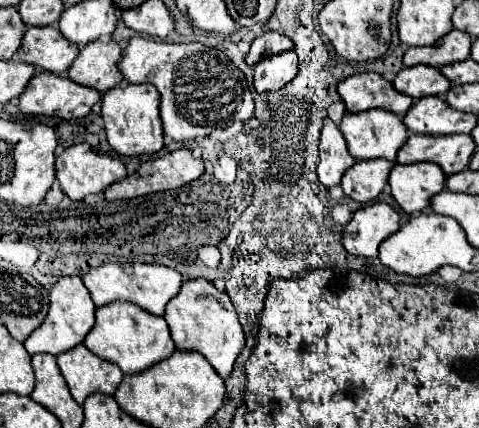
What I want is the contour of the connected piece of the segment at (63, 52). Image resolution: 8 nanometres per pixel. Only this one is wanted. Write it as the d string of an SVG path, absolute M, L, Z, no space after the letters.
M28 27L16 57L38 69L64 75L78 55L78 47L64 39L56 27Z

